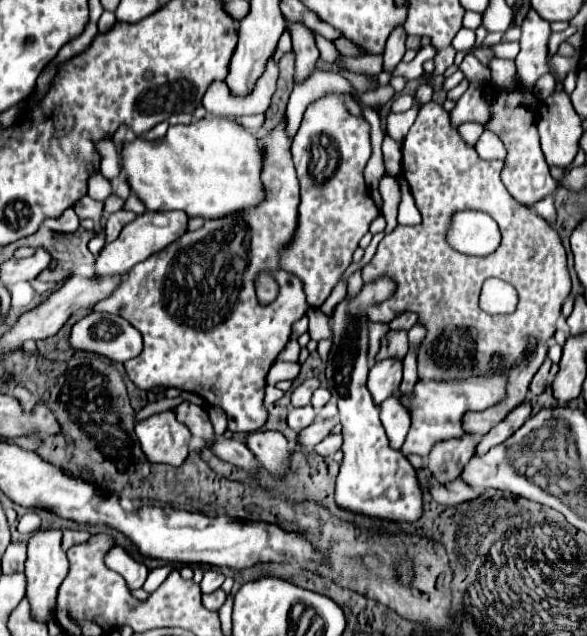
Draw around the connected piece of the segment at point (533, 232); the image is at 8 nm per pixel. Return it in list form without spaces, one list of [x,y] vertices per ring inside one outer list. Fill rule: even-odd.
[[[430,101],[420,109],[416,123],[410,127],[402,143],[402,175],[410,185],[410,193],[416,201],[418,211],[422,213],[422,223],[416,227],[402,227],[398,225],[390,235],[386,235],[374,259],[362,267],[362,281],[370,283],[380,277],[388,277],[396,283],[396,291],[386,301],[372,305],[364,311],[368,321],[382,321],[390,323],[402,311],[416,311],[420,315],[420,323],[428,329],[424,345],[418,353],[418,377],[420,379],[444,379],[444,377],[470,377],[488,371],[488,361],[492,353],[502,353],[508,365],[508,377],[512,381],[512,389],[508,389],[508,397],[482,413],[466,413],[464,415],[464,431],[482,437],[494,425],[498,425],[512,409],[522,405],[528,399],[528,387],[536,371],[546,359],[548,353],[548,339],[556,331],[556,321],[560,317],[560,307],[570,293],[570,275],[566,269],[566,251],[560,243],[556,229],[540,219],[532,209],[522,207],[512,199],[506,191],[500,173],[504,169],[504,159],[500,161],[484,161],[478,157],[476,149],[468,145],[456,127],[450,123],[450,113],[436,101]],[[464,209],[478,209],[492,215],[502,231],[502,241],[492,255],[486,257],[470,257],[452,249],[446,241],[446,233],[450,229],[452,215]],[[490,277],[502,279],[510,283],[518,291],[518,307],[510,315],[488,315],[478,305],[478,295],[482,283]]]

